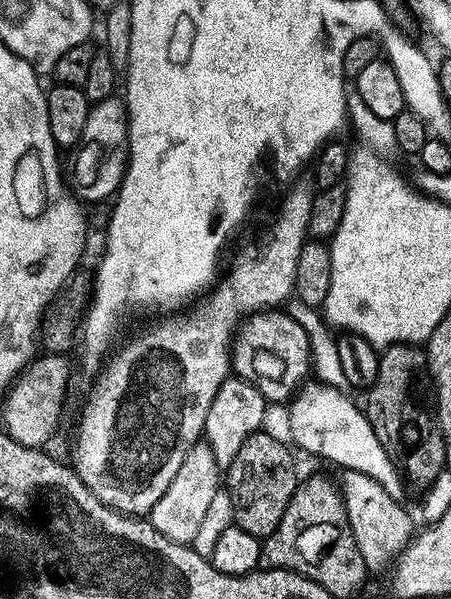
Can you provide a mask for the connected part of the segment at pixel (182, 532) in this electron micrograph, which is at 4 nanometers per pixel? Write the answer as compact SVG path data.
M200 442L189 450L185 462L181 462L181 470L177 470L177 478L169 482L169 490L161 494L161 502L153 506L149 517L151 525L165 538L178 544L190 544L191 539L197 534L197 526L201 526L201 518L205 518L205 510L213 494L220 491L221 474L217 469L211 449L206 443Z

